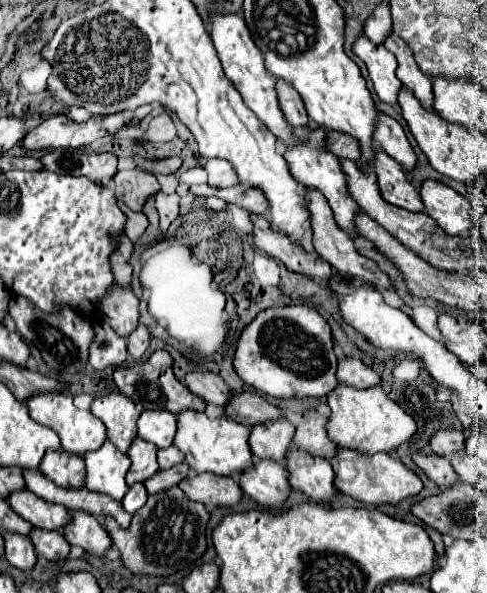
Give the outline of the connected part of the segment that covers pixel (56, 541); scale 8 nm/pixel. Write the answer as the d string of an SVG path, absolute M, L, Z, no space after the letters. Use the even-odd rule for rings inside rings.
M34 529L30 533L30 539L36 547L36 553L46 557L48 561L64 561L70 555L70 545L58 531L42 531Z

